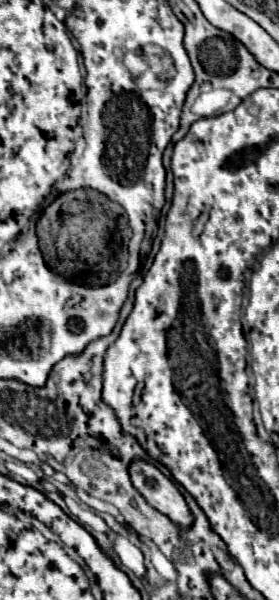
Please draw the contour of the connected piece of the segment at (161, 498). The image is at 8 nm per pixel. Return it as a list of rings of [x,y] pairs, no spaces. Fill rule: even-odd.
[[[134,459],[128,467],[128,473],[134,487],[154,509],[168,515],[174,523],[182,527],[192,525],[192,513],[188,511],[184,497],[178,493],[176,485],[166,475],[160,473],[158,467],[154,467],[148,461]]]

